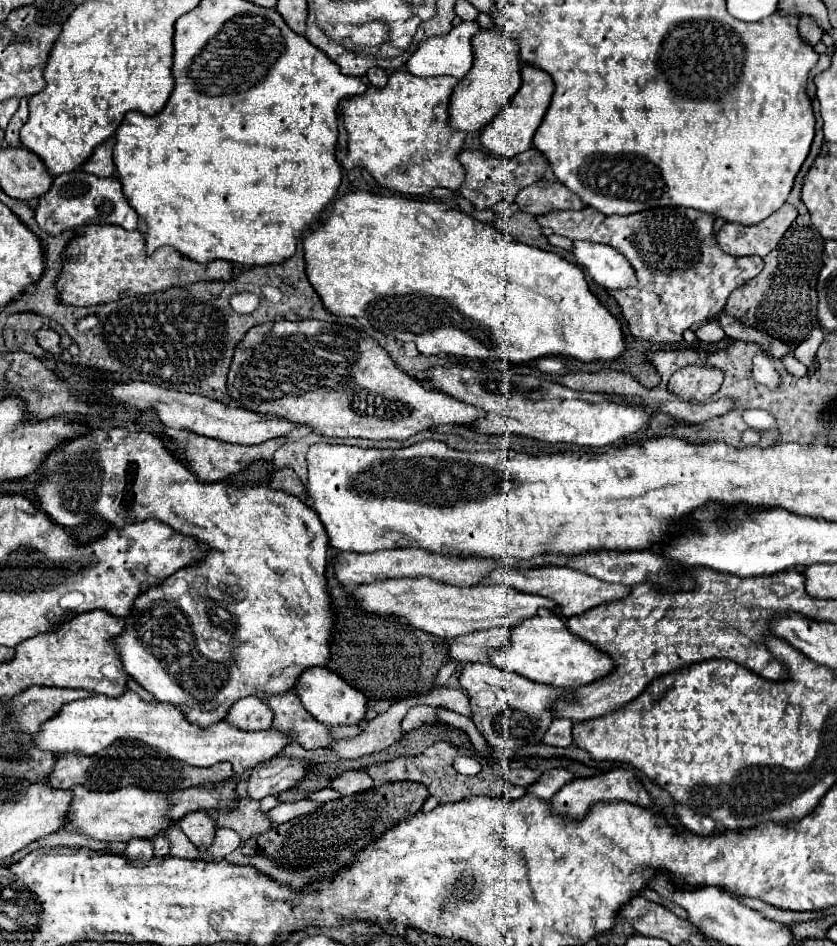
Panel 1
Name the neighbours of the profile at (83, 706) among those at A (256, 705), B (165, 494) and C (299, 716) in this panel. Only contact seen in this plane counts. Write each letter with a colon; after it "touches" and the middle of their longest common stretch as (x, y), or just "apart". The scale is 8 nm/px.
A: touches (243, 728)
B: touches (185, 716)
C: touches (285, 731)

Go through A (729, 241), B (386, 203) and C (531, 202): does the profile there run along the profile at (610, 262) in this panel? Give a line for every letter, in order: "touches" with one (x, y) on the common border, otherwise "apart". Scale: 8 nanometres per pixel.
A: apart
B: touches (581, 267)
C: apart

